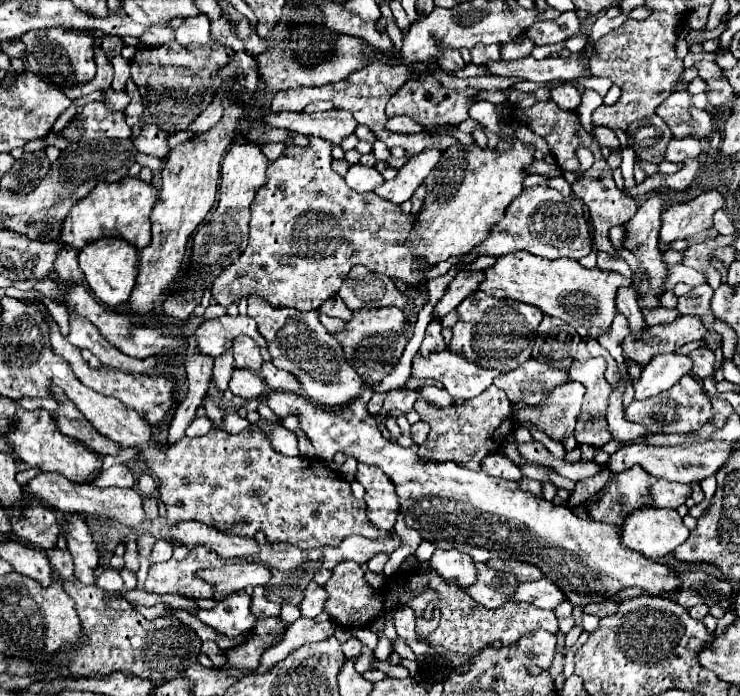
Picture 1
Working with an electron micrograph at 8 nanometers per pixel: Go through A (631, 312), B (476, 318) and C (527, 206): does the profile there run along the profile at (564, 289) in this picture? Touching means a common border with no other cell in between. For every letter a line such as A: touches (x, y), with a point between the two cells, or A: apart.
A: touches (615, 295)
B: touches (513, 300)
C: touches (539, 256)

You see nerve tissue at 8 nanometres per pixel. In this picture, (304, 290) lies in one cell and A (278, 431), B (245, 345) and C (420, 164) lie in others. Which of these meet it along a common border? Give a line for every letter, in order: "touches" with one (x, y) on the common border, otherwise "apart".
A: apart
B: apart
C: touches (386, 199)

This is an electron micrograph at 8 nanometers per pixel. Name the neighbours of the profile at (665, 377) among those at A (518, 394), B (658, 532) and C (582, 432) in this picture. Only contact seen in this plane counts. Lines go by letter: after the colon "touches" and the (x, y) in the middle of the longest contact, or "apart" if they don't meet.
A: apart
B: apart
C: apart

